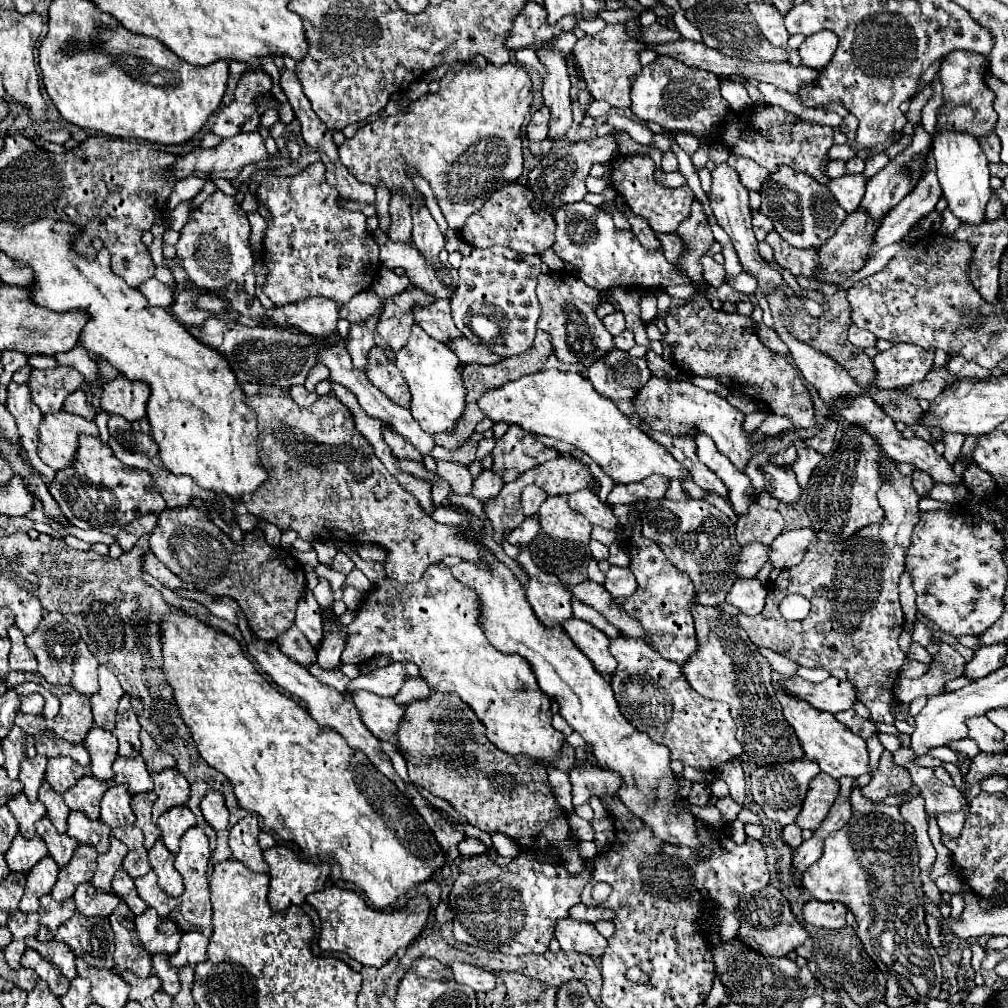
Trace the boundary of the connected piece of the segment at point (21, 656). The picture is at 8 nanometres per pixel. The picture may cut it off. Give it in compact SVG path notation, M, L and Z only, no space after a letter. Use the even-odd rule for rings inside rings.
M11 626L9 640L11 640L11 654L9 654L11 670L17 670L17 672L35 672L37 670L35 656L27 648L25 636L17 630L17 626Z

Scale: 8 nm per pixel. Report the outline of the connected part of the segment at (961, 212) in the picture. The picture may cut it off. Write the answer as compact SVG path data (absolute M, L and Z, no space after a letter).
M943 130L935 136L933 156L937 162L937 178L947 200L949 210L963 222L963 224L983 224L985 222L985 206L993 194L989 186L989 168L987 158L981 152L979 142L971 134Z

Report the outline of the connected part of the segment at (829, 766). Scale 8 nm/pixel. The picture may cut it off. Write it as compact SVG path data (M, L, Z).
M773 672L771 676L773 676L773 686L775 686L775 692L777 692L777 698L783 704L783 716L793 726L793 730L795 730L795 734L799 738L799 744L801 744L801 748L805 752L805 758L815 760L819 764L819 768L825 774L829 774L831 778L835 778L835 780L839 780L843 776L859 778L863 774L873 774L873 768L869 766L867 744L865 744L863 738L859 738L851 730L847 730L841 722L837 722L831 712L819 712L813 706L809 706L807 702L787 696L779 686L779 682L785 676L781 676L777 672Z

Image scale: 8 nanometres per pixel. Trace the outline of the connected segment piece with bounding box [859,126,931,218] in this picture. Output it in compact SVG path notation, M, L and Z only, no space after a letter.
M919 126L915 130L913 144L867 182L867 192L859 210L867 210L867 214L875 214L875 218L879 218L879 214L887 214L895 204L899 204L915 188L915 180L907 174L907 164L915 154L925 154L929 144L931 136L923 130L923 126Z

